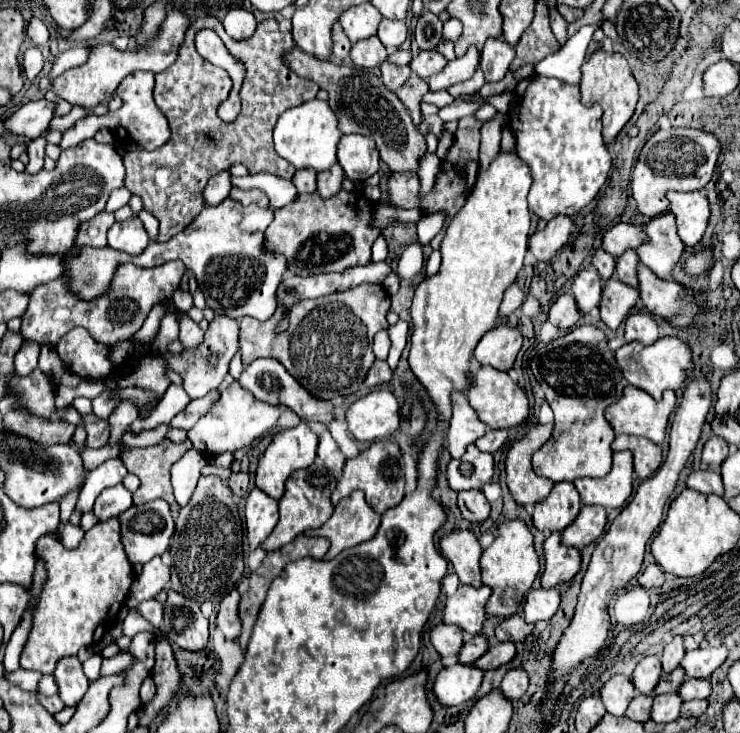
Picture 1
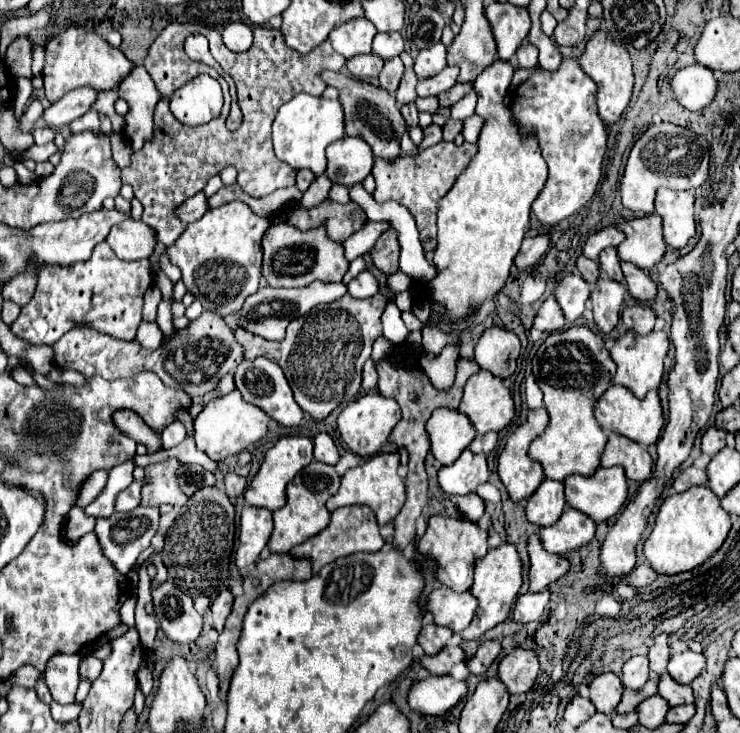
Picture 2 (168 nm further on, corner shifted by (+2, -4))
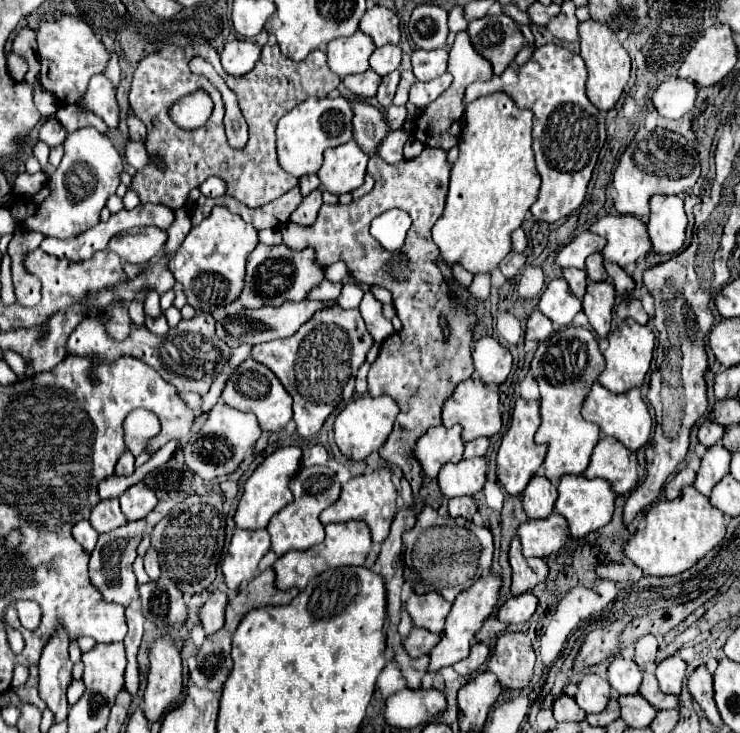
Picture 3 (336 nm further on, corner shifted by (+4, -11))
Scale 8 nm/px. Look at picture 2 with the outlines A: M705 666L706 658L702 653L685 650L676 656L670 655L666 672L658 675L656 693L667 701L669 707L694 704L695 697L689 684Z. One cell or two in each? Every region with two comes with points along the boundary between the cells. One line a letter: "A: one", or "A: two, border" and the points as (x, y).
A: two, border (667, 671), (676, 682), (688, 685)

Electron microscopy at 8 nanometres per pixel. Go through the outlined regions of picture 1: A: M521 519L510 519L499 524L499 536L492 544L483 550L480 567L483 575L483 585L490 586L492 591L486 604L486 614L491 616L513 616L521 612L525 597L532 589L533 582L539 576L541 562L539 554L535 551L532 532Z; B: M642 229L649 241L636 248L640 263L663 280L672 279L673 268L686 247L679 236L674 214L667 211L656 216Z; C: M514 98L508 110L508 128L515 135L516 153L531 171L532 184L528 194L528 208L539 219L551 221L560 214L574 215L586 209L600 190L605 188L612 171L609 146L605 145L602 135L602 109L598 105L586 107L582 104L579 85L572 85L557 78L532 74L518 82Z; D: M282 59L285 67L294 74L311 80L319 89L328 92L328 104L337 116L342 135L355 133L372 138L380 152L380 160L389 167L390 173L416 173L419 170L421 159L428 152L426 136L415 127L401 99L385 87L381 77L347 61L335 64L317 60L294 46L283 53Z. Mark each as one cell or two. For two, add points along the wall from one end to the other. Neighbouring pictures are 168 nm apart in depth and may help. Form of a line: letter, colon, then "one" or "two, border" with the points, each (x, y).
A: one
B: one
C: one
D: one

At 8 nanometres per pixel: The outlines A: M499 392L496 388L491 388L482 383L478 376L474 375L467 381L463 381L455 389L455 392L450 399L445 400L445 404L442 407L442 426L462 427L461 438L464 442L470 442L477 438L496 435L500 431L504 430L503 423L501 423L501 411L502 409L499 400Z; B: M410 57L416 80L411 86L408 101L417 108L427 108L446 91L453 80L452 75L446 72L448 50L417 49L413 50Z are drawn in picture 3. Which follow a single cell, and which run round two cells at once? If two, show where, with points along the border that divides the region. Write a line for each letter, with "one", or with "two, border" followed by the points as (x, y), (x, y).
A: one
B: two, border (446, 72), (430, 80), (416, 80)

